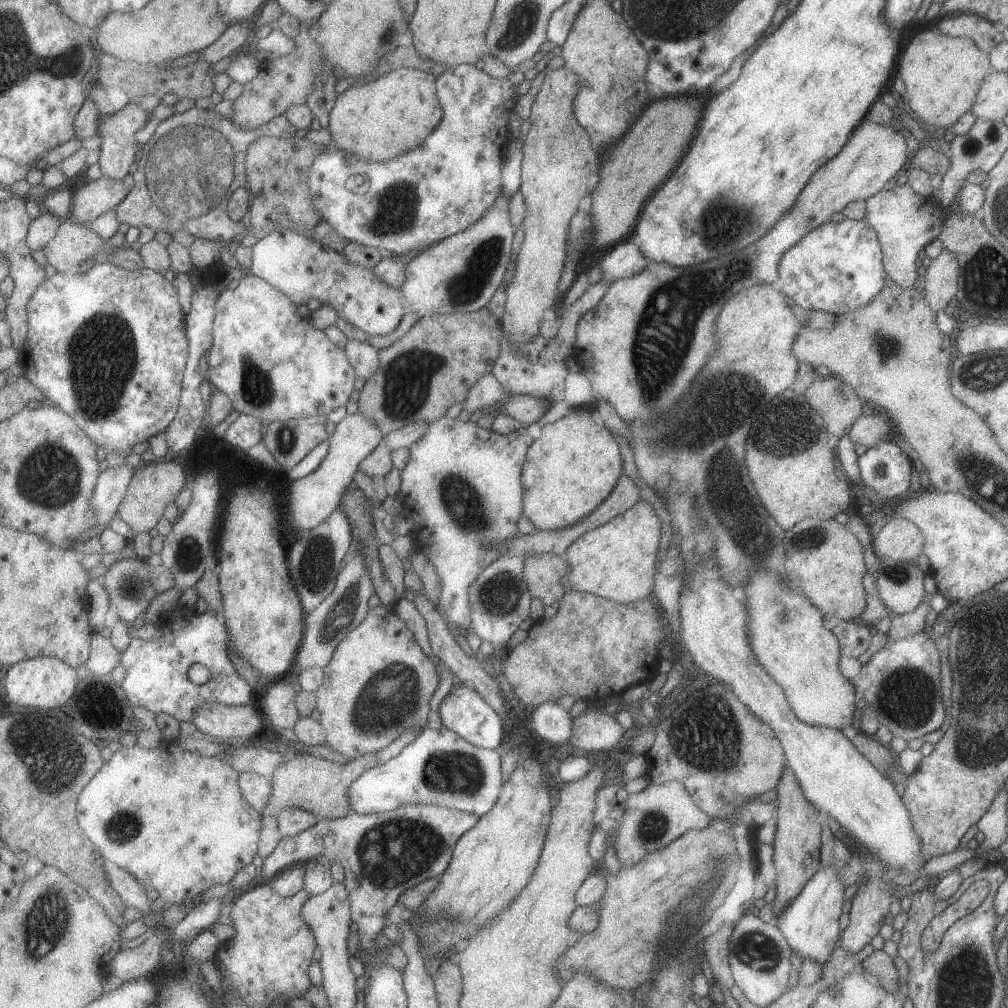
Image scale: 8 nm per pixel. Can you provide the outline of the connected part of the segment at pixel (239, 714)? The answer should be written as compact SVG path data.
M208 703L195 715L197 728L227 743L249 742L264 730L264 716L252 705Z

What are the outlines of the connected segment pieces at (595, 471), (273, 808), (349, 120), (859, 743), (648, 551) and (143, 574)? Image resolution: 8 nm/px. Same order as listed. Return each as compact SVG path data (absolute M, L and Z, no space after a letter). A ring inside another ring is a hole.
M578 407L571 410L570 415L548 423L543 430L537 432L529 462L525 464L525 514L528 515L540 531L560 530L577 525L598 505L603 504L612 494L619 482L622 469L620 446L614 439L611 430L600 426L592 419L592 409Z
M297 754L282 763L273 783L273 797L264 812L264 816L279 817L282 811L296 808L313 812L322 819L337 819L347 817L354 812L349 792L361 776L378 766L378 756L364 755L342 764L323 759L314 754Z
M409 68L359 81L339 97L332 111L333 144L376 162L396 159L421 147L446 116L438 81L439 77L432 73Z
M858 728L857 731L858 734L854 736L852 742L858 752L861 752L885 776L889 776L891 769L899 770L897 752L886 744L882 744L875 734L866 734Z
M641 498L632 508L606 524L585 532L566 554L571 568L566 583L568 589L592 593L622 604L653 596L661 526L654 507Z
M132 557L116 562L105 576L119 618L134 624L148 610L152 600L160 598L154 584L155 572L147 558Z

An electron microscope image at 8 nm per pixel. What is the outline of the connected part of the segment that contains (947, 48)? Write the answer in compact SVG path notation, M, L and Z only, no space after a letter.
M936 26L920 30L902 50L898 75L906 86L905 108L921 124L948 129L960 116L971 110L983 80L992 69L989 53L985 53L968 37L953 37Z

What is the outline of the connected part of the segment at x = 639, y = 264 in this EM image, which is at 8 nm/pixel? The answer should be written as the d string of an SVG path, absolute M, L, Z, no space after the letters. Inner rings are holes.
M634 241L622 242L614 246L601 262L603 278L600 281L617 281L643 271L650 260L643 256L641 248Z

